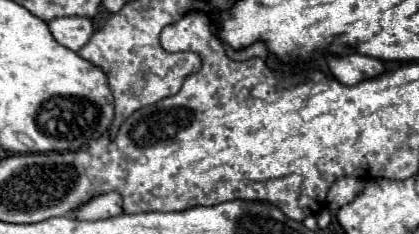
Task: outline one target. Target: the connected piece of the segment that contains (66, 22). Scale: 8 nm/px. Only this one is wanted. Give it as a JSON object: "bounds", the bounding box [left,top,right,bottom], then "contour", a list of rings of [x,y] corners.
{"bounds":[49,16,93,50],"contour":[[[83,16],[55,18],[49,22],[49,30],[53,38],[69,50],[79,50],[81,46],[85,46],[93,34],[91,20]]]}

